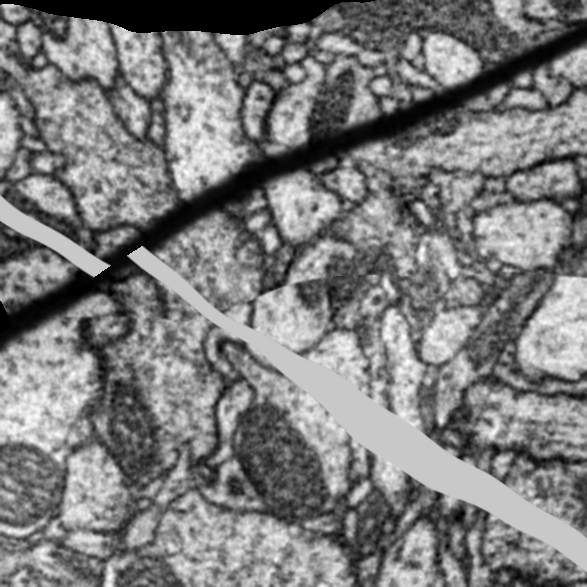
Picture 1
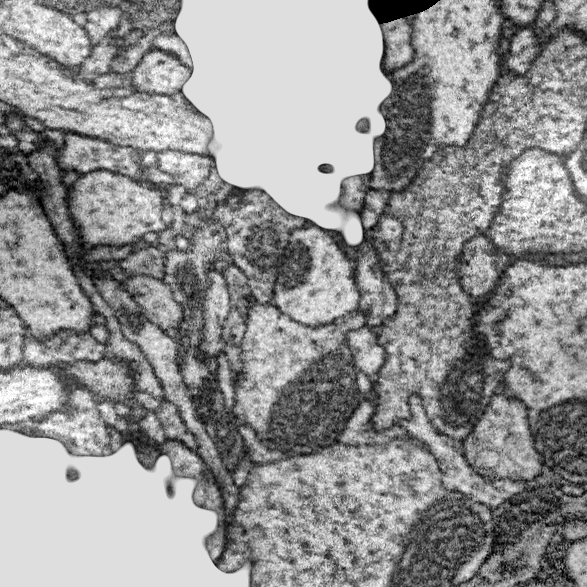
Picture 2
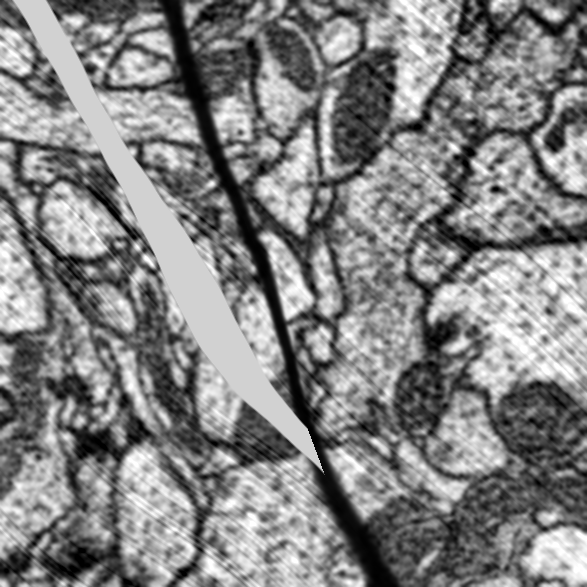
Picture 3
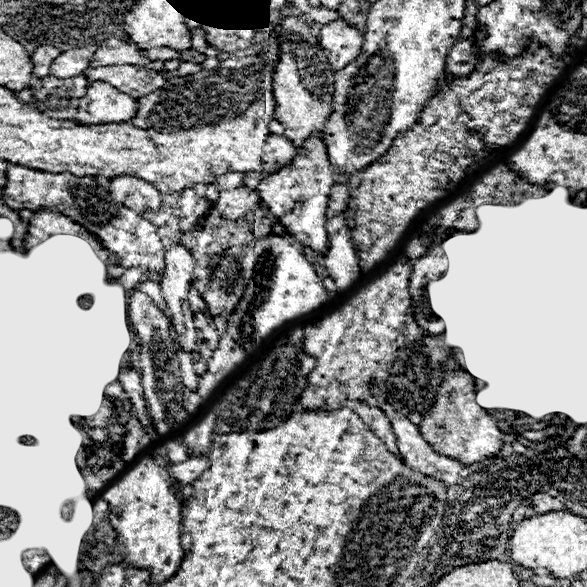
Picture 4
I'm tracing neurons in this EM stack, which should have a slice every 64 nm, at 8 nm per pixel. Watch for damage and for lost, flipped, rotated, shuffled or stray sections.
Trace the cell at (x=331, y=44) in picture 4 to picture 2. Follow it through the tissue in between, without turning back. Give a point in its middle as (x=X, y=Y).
(x=395, y=31)

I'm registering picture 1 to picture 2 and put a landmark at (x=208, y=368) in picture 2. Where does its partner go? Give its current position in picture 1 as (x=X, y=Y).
(x=406, y=395)

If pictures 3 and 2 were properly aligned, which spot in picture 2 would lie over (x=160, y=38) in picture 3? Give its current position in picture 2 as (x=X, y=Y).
(x=179, y=47)

